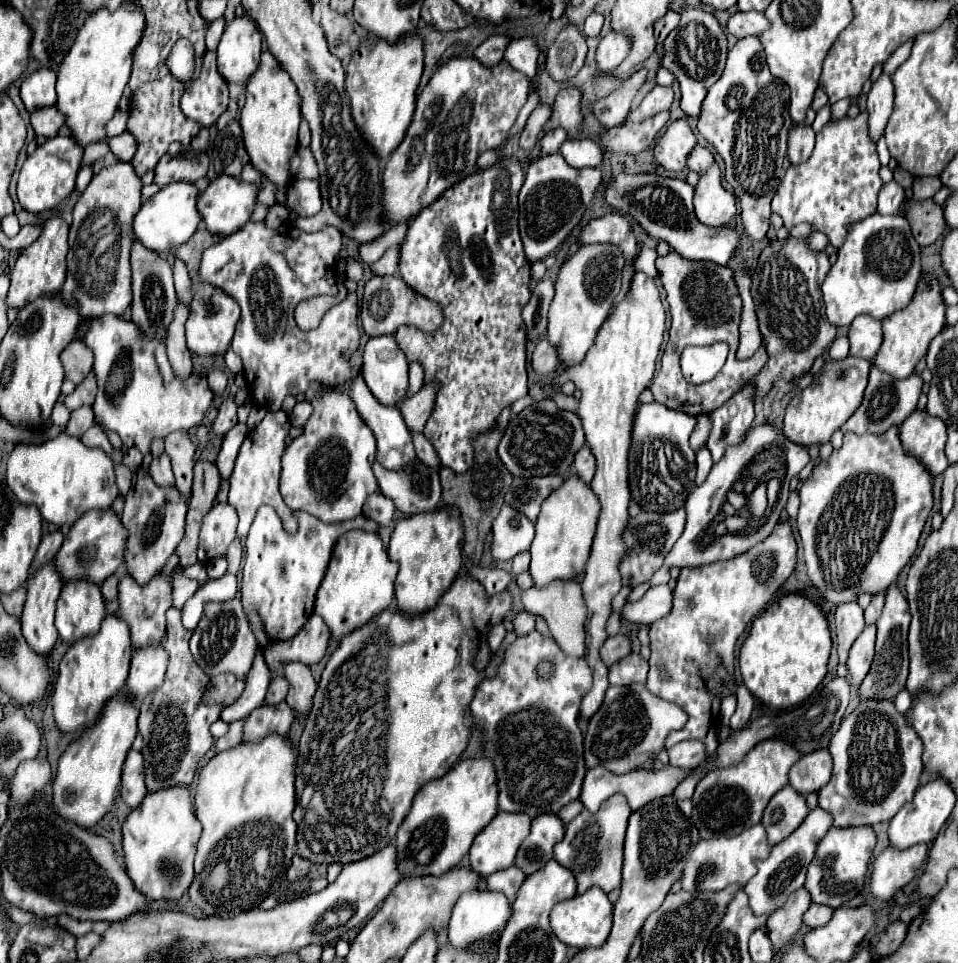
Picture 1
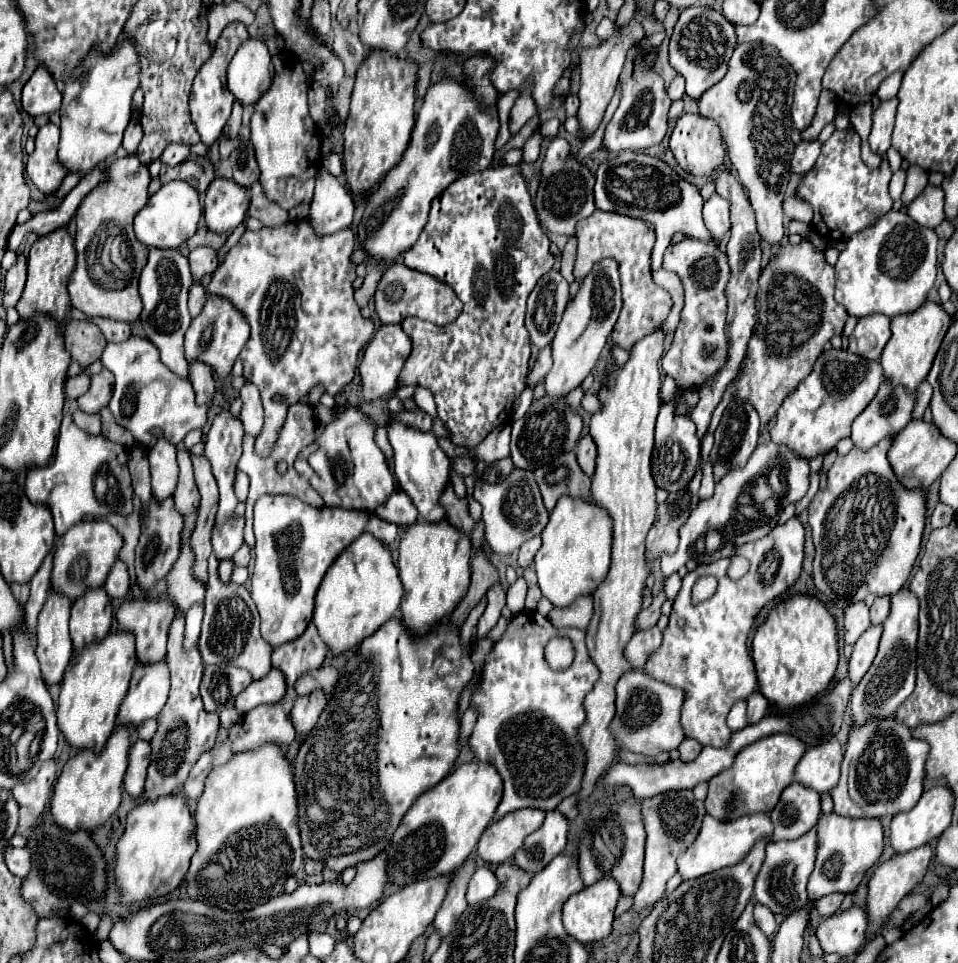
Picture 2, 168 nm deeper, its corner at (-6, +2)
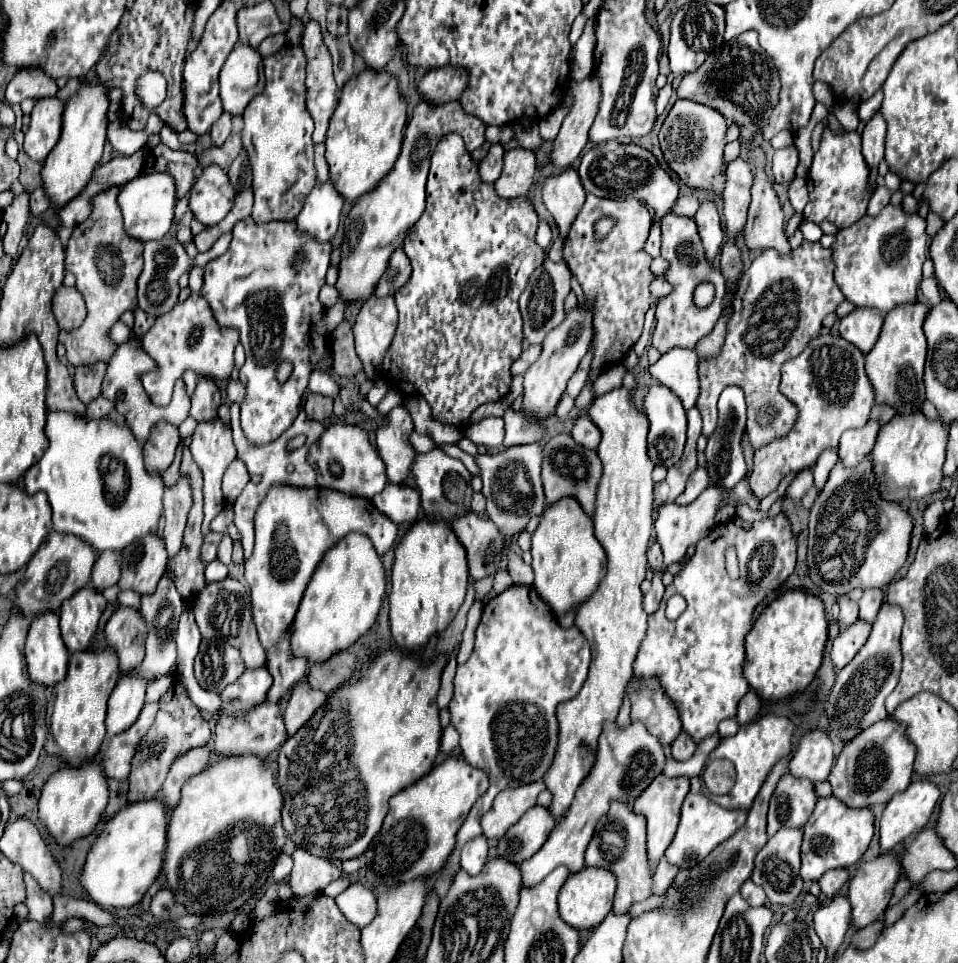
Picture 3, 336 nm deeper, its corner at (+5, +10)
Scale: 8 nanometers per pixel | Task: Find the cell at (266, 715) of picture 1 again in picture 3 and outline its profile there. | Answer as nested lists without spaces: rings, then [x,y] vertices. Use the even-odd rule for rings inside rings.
[[[260,703],[256,709],[246,713],[240,719],[232,717],[220,717],[216,723],[216,735],[214,735],[214,755],[228,757],[228,755],[256,755],[258,759],[266,761],[268,755],[282,747],[282,743],[288,739],[282,711],[278,703]]]

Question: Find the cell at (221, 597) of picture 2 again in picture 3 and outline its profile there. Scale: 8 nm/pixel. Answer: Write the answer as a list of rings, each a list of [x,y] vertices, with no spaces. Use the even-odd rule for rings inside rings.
[[[226,577],[218,583],[208,583],[204,591],[200,591],[200,595],[196,597],[192,611],[196,615],[196,623],[200,627],[202,639],[230,641],[230,645],[240,649],[246,669],[256,669],[260,665],[266,665],[266,651],[260,645],[260,639],[256,635],[256,625],[252,623],[250,599],[248,599],[246,587],[240,581]]]

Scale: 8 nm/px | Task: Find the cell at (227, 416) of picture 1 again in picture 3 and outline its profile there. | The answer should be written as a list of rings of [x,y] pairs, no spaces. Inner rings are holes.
[[[220,419],[198,423],[196,433],[192,435],[190,451],[194,455],[194,461],[198,463],[198,467],[204,473],[204,523],[202,523],[202,535],[208,535],[212,519],[224,509],[224,495],[222,495],[222,489],[220,489],[222,475],[228,469],[228,465],[236,459],[236,447],[232,443],[230,427],[226,427]]]

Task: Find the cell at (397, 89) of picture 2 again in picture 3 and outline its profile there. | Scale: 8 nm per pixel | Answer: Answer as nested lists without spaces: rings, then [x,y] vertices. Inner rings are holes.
[[[364,71],[352,77],[342,93],[326,133],[326,161],[330,183],[350,203],[372,191],[394,167],[406,127],[406,103],[396,79],[388,71]]]

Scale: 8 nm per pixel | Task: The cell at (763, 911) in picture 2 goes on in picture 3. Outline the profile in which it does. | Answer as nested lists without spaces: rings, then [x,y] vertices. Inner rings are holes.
[[[748,879],[742,887],[740,887],[740,893],[742,897],[752,905],[752,907],[760,907],[766,903],[766,895],[764,895],[764,889],[756,883],[752,883],[752,879]]]

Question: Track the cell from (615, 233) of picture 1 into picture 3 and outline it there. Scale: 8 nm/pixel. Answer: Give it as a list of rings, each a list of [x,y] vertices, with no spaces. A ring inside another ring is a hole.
[[[588,195],[566,237],[564,261],[582,285],[584,295],[594,309],[596,353],[592,359],[592,371],[606,371],[618,365],[642,333],[644,315],[650,307],[650,283],[654,281],[650,271],[652,257],[644,251],[650,225],[650,211],[636,199],[616,201]],[[604,215],[616,217],[618,223],[606,239],[594,241],[594,223]]]

